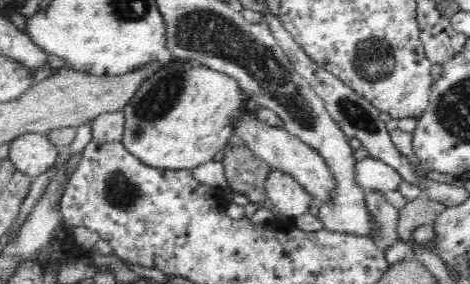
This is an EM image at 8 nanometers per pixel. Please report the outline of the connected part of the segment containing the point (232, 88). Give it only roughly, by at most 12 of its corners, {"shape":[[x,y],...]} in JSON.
{"shape":[[173,58],[124,108],[149,168],[193,170],[249,105],[235,79]]}

